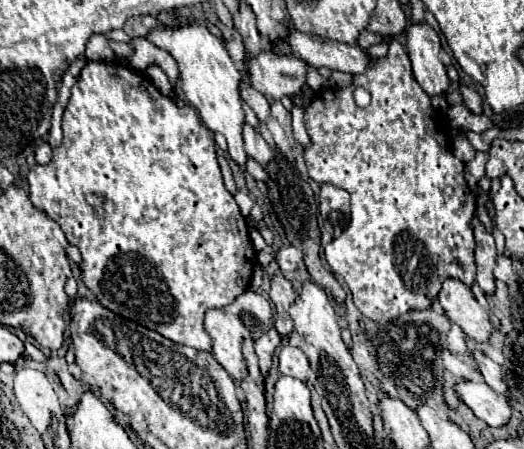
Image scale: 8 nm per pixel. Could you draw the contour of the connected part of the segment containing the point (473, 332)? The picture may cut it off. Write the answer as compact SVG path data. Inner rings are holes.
M446 280L438 300L450 322L458 324L468 338L476 342L488 342L492 324L488 314L478 306L470 288L466 288L460 280Z

